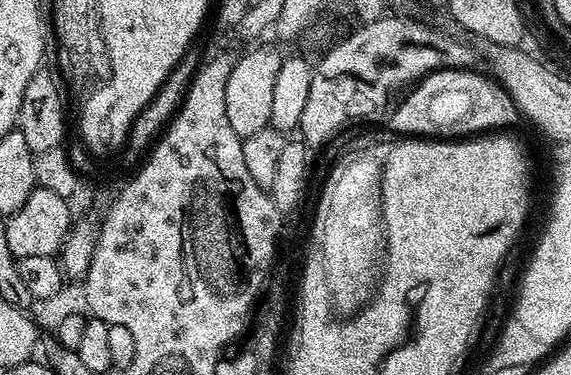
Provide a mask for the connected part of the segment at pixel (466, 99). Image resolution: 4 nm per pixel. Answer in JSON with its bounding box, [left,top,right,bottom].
[390,69,519,138]

